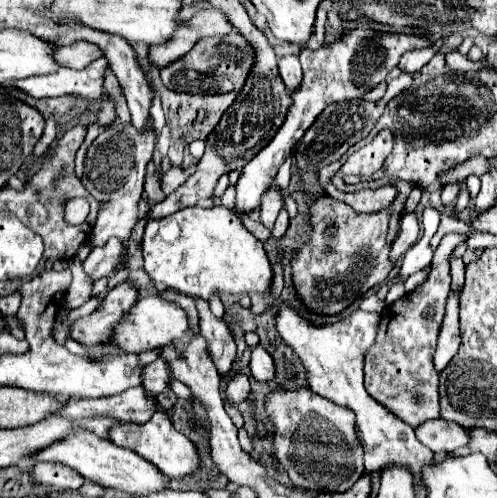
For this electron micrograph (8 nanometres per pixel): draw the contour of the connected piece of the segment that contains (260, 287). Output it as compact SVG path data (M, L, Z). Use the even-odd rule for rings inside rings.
M224 206L184 208L160 220L148 220L140 242L144 270L156 284L210 298L212 292L264 294L272 284L272 268L262 248L242 224L238 214Z

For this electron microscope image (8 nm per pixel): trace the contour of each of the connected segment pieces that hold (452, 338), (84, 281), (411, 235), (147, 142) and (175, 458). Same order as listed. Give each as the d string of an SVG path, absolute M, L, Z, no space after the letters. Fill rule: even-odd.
M450 294L446 304L446 316L438 334L438 346L434 354L434 366L438 372L446 368L446 364L456 356L460 344L460 324L458 324L458 294Z
M78 258L68 260L68 268L72 272L72 284L70 284L68 294L66 294L64 302L62 302L62 308L74 310L74 308L80 308L90 298L92 280L88 280L86 272L82 272L82 262Z
M406 212L400 224L400 232L392 244L392 258L398 260L418 240L418 234L420 234L420 220L416 212Z
M112 124L94 140L86 154L86 174L82 178L84 188L100 202L100 214L92 230L92 244L104 246L112 236L128 242L131 232L138 222L138 202L142 200L142 186L146 166L152 160L154 132L152 126L146 132L138 132L132 124Z
M162 406L156 408L156 412L152 414L152 420L148 420L142 426L110 428L108 430L108 440L114 442L116 446L134 450L138 456L144 456L144 460L150 460L156 466L162 466L160 470L170 478L184 478L186 474L192 474L198 468L198 450L196 450L196 446L184 434L174 430L168 414Z

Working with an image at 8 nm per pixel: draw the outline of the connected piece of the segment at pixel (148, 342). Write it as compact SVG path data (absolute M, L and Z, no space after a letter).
M148 296L142 298L134 304L134 308L130 308L128 312L128 320L120 320L120 324L114 328L114 336L110 336L108 344L124 350L124 352L146 352L146 350L154 350L160 348L168 342L184 342L190 340L192 330L188 328L188 320L186 320L186 312L182 308L178 308L172 302L166 302L158 296Z

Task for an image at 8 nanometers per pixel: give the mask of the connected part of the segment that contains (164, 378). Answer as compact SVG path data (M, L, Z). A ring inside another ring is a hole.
M158 358L152 364L144 366L142 388L144 388L144 392L148 392L148 396L158 396L166 388L168 380L170 380L170 370L168 370L166 360Z

